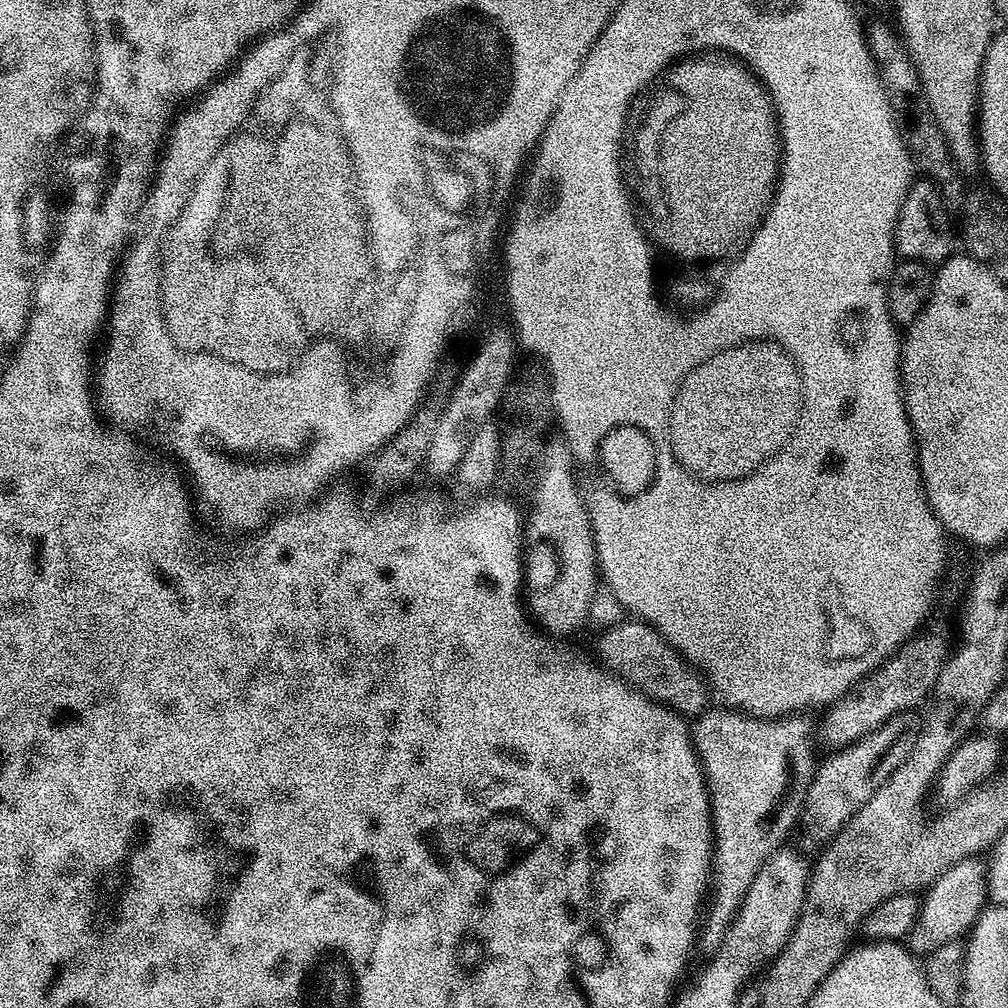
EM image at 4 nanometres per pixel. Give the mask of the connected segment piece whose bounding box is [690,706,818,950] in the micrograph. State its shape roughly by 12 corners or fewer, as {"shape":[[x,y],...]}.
{"shape":[[709,707],[691,725],[712,809],[720,947],[797,827],[818,760],[808,714]]}

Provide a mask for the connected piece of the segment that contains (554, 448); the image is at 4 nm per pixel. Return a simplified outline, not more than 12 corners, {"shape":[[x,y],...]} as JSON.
{"shape":[[563,439],[544,445],[526,606],[549,637],[578,631],[596,539]]}

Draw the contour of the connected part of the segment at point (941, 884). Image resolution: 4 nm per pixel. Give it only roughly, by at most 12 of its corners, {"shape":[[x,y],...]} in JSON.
{"shape":[[983,859],[928,885],[906,937],[927,954],[960,940],[988,903]]}

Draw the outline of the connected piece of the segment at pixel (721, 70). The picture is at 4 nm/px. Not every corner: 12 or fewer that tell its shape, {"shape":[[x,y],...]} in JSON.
{"shape":[[727,54],[671,65],[664,244],[731,262],[780,179],[780,122]]}

